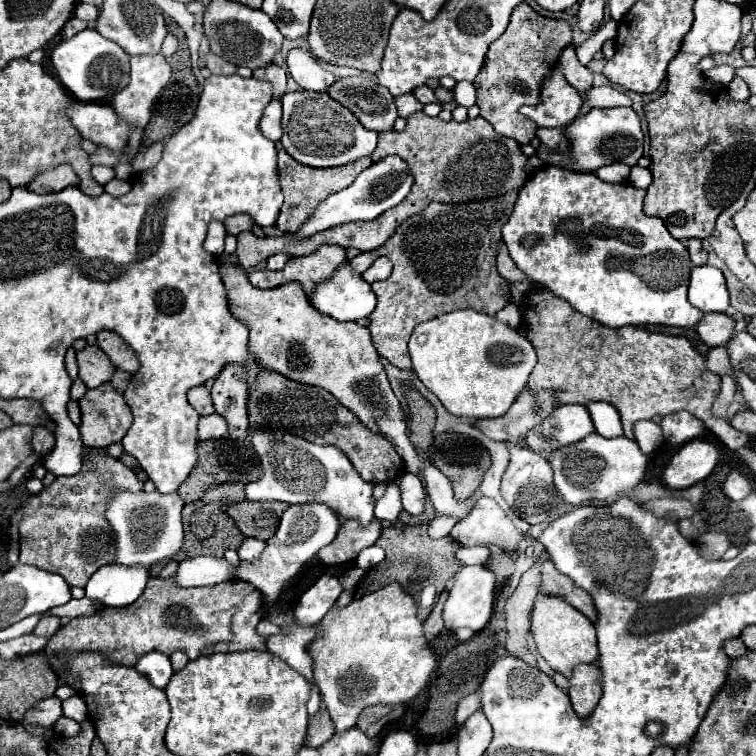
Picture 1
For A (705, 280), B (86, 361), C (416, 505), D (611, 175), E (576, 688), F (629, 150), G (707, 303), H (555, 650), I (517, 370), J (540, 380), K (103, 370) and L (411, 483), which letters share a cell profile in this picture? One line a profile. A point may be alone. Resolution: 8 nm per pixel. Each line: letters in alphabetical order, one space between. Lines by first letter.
A G
B K
C L
D
E
F
H
I
J

